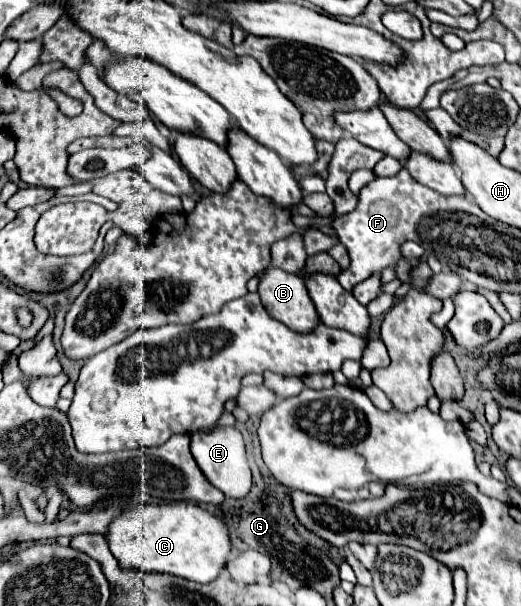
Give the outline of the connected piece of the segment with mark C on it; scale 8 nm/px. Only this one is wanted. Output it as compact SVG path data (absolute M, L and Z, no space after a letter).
M173 501L173 503L159 503L159 505L143 505L139 509L125 511L119 515L105 533L109 541L109 549L113 557L125 569L139 569L143 573L171 573L189 581L209 583L215 581L225 571L225 561L231 555L231 537L229 529L223 519L205 511L197 503Z

